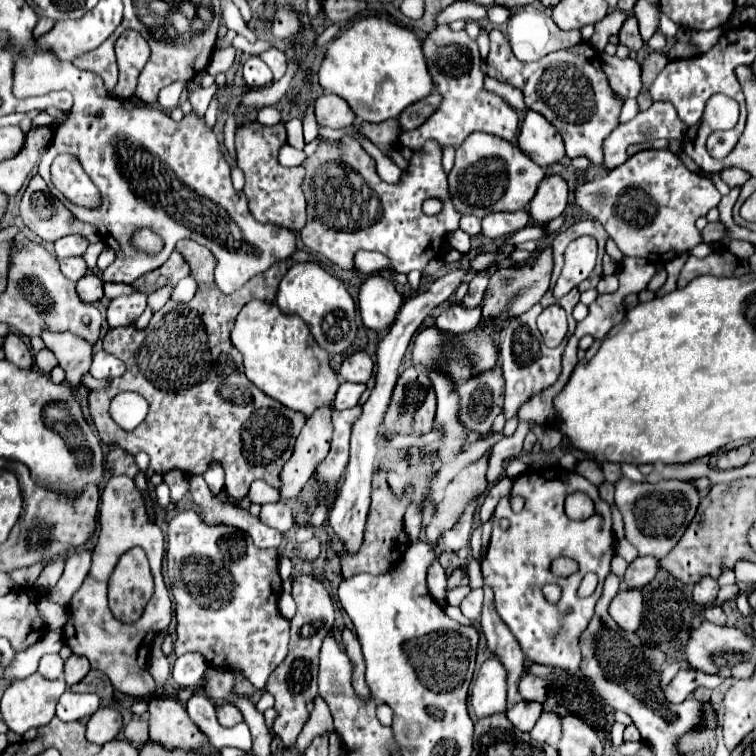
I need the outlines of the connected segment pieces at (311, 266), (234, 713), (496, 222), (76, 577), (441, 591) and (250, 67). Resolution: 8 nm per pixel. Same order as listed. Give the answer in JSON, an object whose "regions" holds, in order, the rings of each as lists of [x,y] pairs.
{"regions":[[[[306,261],[296,263],[288,269],[284,279],[280,281],[276,305],[284,315],[298,315],[304,319],[304,323],[310,327],[310,333],[314,335],[316,343],[326,349],[330,355],[346,351],[356,337],[356,305],[346,291],[344,283],[324,271],[318,263]]],[[[226,703],[226,705],[218,707],[218,721],[220,721],[224,727],[234,727],[236,723],[242,723],[244,719],[242,719],[242,713],[240,713],[234,705]]],[[[522,211],[512,213],[500,213],[500,215],[486,215],[482,219],[482,235],[488,239],[500,239],[504,235],[516,233],[528,225],[530,215]]],[[[78,549],[78,551],[68,555],[64,573],[62,573],[60,581],[56,583],[56,587],[50,591],[50,597],[54,603],[68,605],[68,601],[72,599],[72,595],[78,591],[84,577],[88,575],[90,555],[92,555],[90,549]]],[[[434,559],[430,569],[428,569],[428,591],[436,599],[446,599],[446,571],[442,565]]],[[[250,57],[244,65],[244,81],[250,85],[250,87],[268,87],[272,83],[272,71],[268,69],[268,65],[260,59],[260,57]]]]}

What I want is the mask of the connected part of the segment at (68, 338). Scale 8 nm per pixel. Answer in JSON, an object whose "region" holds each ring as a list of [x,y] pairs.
{"region":[[[44,329],[42,341],[46,343],[48,349],[52,349],[52,353],[56,355],[60,367],[66,371],[66,381],[72,387],[80,385],[82,373],[90,369],[92,345],[86,339],[70,335],[68,331],[54,333],[50,329]]]}

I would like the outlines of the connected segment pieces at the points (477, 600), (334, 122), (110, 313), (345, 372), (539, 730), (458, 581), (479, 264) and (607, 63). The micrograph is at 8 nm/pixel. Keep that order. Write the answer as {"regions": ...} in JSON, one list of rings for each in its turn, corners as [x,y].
{"regions":[[[[472,589],[472,593],[462,601],[462,613],[476,623],[480,619],[480,611],[482,611],[482,601],[484,601],[484,591],[482,589]]],[[[324,93],[316,99],[316,119],[320,125],[344,129],[354,123],[354,115],[344,99],[334,93]]],[[[134,291],[132,295],[112,299],[106,311],[108,327],[116,329],[116,327],[126,327],[136,323],[142,311],[146,309],[146,301],[148,301],[148,293],[144,291]]],[[[356,351],[354,355],[346,357],[340,367],[340,377],[350,383],[366,383],[372,375],[374,361],[364,351]]],[[[542,711],[540,719],[536,721],[536,725],[530,731],[530,735],[538,743],[558,745],[560,735],[562,735],[562,731],[560,731],[560,715],[556,711]]],[[[460,568],[454,569],[454,571],[452,571],[452,575],[448,577],[448,591],[450,591],[450,589],[454,589],[454,587],[468,586],[468,585],[469,585],[469,579],[464,569]]],[[[487,252],[477,254],[470,263],[472,263],[472,269],[477,271],[488,269],[497,259],[498,252]]],[[[602,57],[602,71],[608,75],[608,83],[616,99],[626,103],[638,97],[642,89],[642,65],[634,57]]]]}

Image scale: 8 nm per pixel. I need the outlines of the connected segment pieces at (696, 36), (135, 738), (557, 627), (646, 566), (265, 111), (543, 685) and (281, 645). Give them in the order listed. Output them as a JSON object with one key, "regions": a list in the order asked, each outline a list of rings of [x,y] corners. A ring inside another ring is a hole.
{"regions":[[[[722,27],[712,31],[692,31],[692,43],[700,49],[700,53],[706,53],[710,47],[714,47],[720,35],[722,35]]],[[[132,719],[124,727],[124,737],[134,745],[144,745],[148,741],[148,723],[140,719]]],[[[546,467],[540,471],[526,471],[522,475],[518,475],[514,479],[512,491],[510,495],[502,497],[494,515],[492,515],[492,537],[490,537],[490,545],[486,555],[482,557],[482,577],[484,577],[484,585],[492,587],[494,591],[494,601],[496,601],[496,611],[500,615],[500,619],[508,625],[508,629],[512,631],[512,635],[518,639],[522,653],[532,661],[532,663],[540,663],[540,665],[550,665],[550,667],[558,667],[564,671],[578,671],[580,667],[580,647],[578,647],[578,635],[580,631],[586,629],[588,621],[592,619],[592,611],[596,601],[602,595],[602,585],[604,579],[610,573],[610,563],[612,557],[616,555],[616,539],[612,533],[612,511],[610,505],[600,499],[598,487],[592,485],[588,479],[584,479],[582,475],[574,473],[574,471],[566,471],[562,467]],[[572,493],[584,493],[594,501],[594,515],[584,519],[584,521],[572,521],[568,519],[566,511],[564,511],[564,501],[568,495]],[[512,495],[522,495],[524,497],[524,509],[520,513],[512,513],[510,509],[510,499]],[[498,519],[508,519],[510,521],[510,529],[502,531],[498,527]],[[558,557],[572,557],[578,563],[578,571],[570,577],[556,577],[550,571],[550,565],[554,559]],[[594,571],[598,575],[598,587],[596,591],[586,597],[586,599],[578,599],[576,589],[582,581],[582,577]],[[546,583],[556,583],[562,587],[562,599],[552,605],[544,599],[542,595],[542,587]]],[[[636,557],[624,575],[624,585],[628,589],[642,589],[644,585],[648,585],[654,575],[658,571],[658,561],[652,557]]],[[[262,107],[262,109],[258,111],[256,119],[258,119],[260,123],[264,123],[264,125],[276,125],[276,123],[280,123],[282,115],[280,115],[280,111],[278,111],[276,107]]],[[[528,673],[528,675],[524,675],[524,677],[520,679],[518,691],[520,691],[520,695],[522,695],[524,701],[544,703],[546,697],[548,697],[548,683],[546,683],[546,679]]],[[[188,509],[180,511],[168,523],[166,565],[170,589],[176,599],[176,655],[198,651],[206,657],[208,665],[240,669],[256,689],[264,687],[274,667],[278,667],[278,663],[284,661],[290,639],[290,623],[280,617],[276,607],[278,597],[282,593],[282,581],[278,575],[278,551],[256,549],[252,537],[246,531],[232,525],[206,525],[194,509]]]]}

